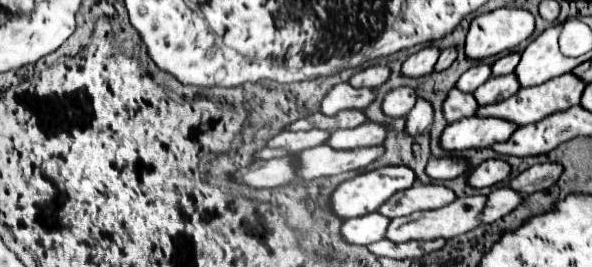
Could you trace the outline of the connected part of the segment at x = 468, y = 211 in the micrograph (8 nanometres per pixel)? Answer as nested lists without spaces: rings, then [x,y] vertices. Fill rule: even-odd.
[[[485,195],[459,197],[459,199],[455,199],[453,203],[449,203],[447,207],[441,207],[441,209],[415,211],[411,215],[391,219],[385,237],[389,237],[395,243],[403,243],[403,241],[411,241],[411,239],[419,241],[419,239],[437,239],[437,237],[443,237],[443,239],[459,237],[459,235],[463,235],[463,233],[467,233],[467,231],[471,231],[471,229],[481,225],[481,213],[485,209],[485,203],[487,203]]]

